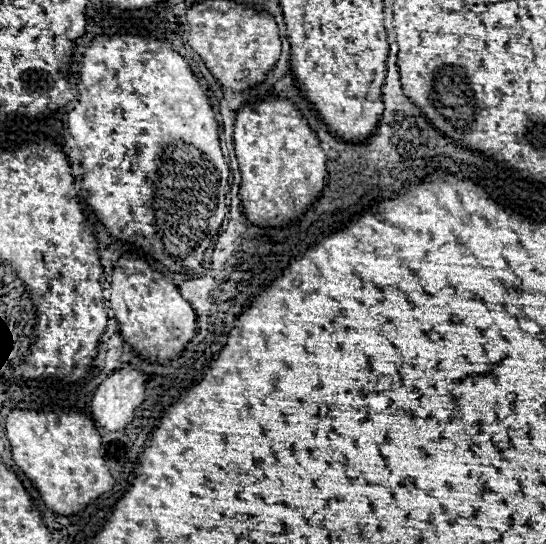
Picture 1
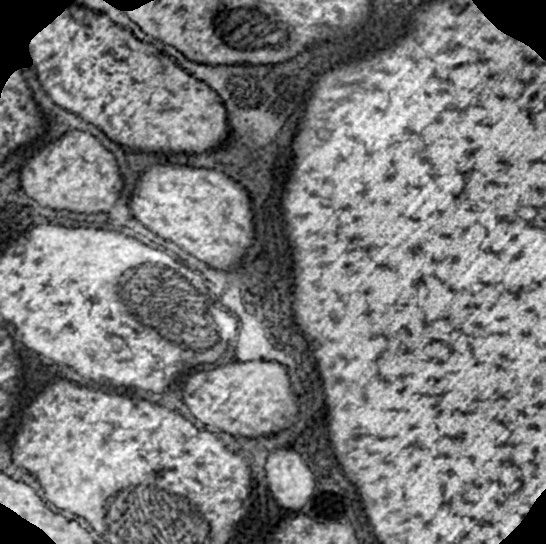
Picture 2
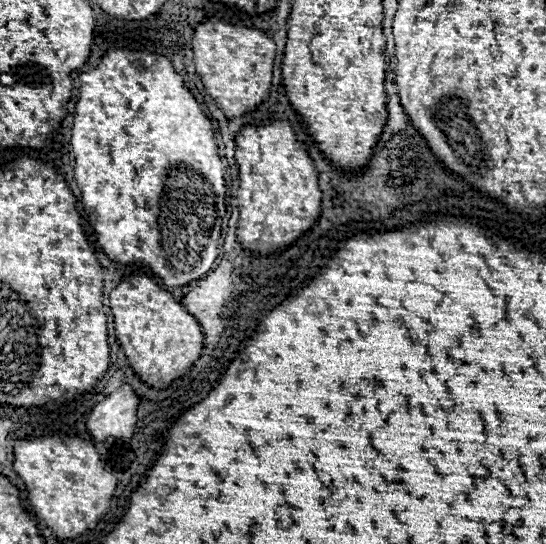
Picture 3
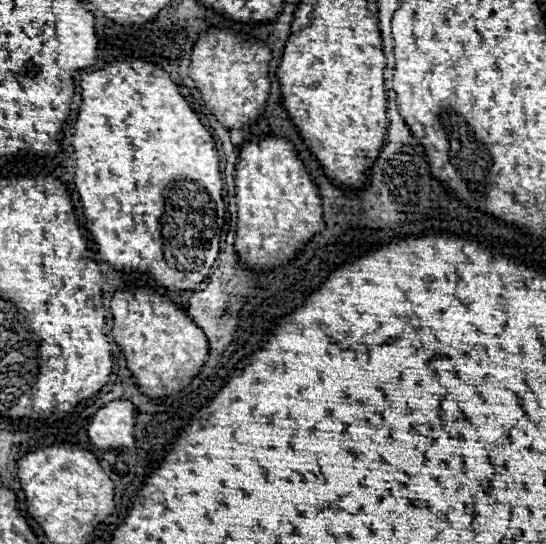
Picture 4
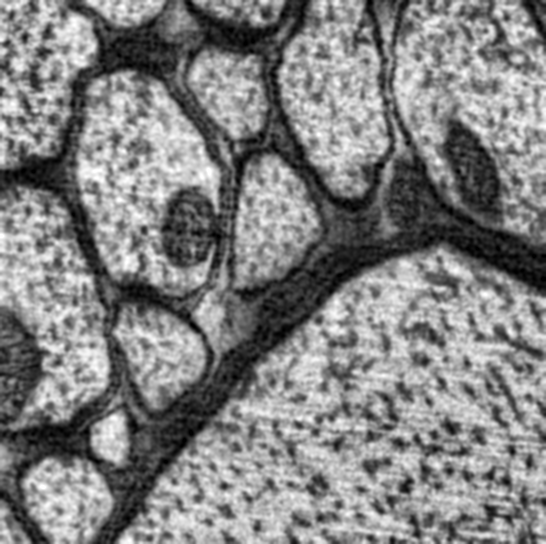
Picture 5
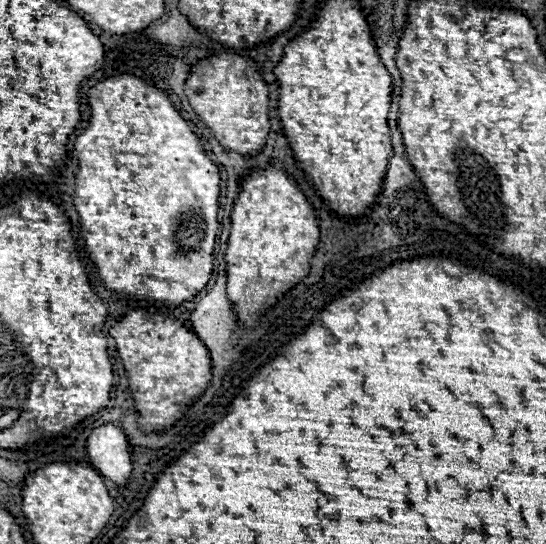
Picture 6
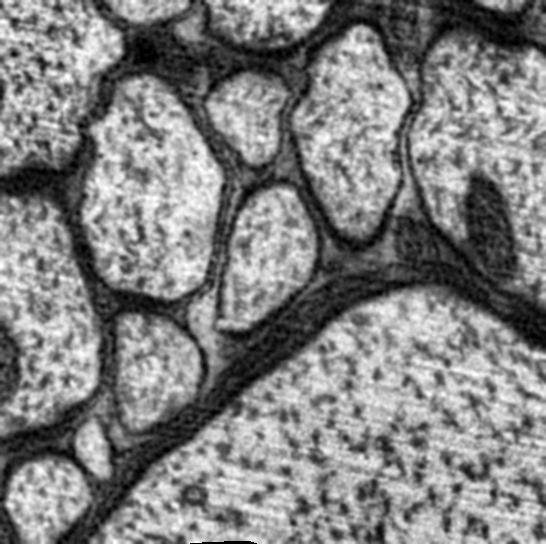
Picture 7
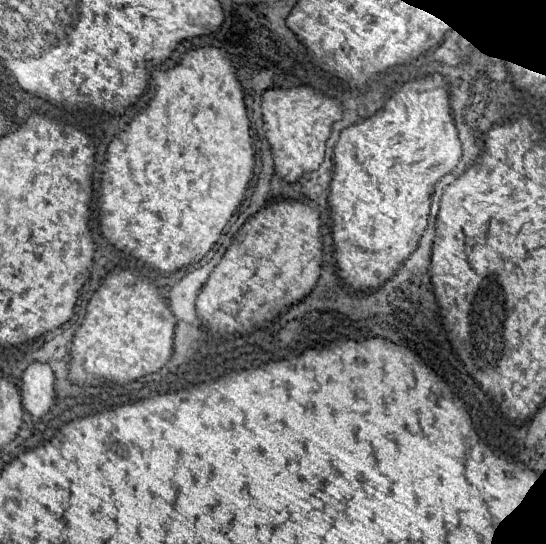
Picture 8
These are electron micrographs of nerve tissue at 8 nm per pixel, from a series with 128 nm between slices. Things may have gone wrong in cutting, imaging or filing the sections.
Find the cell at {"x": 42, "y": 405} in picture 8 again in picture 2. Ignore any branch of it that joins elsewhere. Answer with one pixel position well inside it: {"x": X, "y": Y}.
{"x": 291, "y": 483}

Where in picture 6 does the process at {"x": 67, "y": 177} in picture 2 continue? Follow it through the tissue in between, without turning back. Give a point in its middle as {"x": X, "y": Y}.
{"x": 228, "y": 93}

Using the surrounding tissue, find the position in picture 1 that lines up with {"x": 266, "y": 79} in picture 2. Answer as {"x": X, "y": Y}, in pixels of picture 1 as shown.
{"x": 425, "y": 153}

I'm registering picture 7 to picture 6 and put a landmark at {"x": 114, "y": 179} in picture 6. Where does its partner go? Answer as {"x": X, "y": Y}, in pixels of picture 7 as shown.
{"x": 123, "y": 165}

